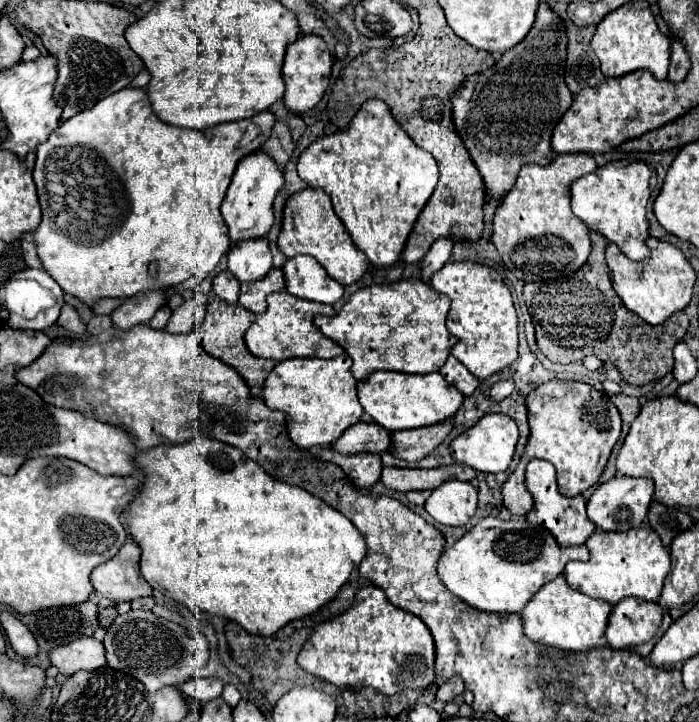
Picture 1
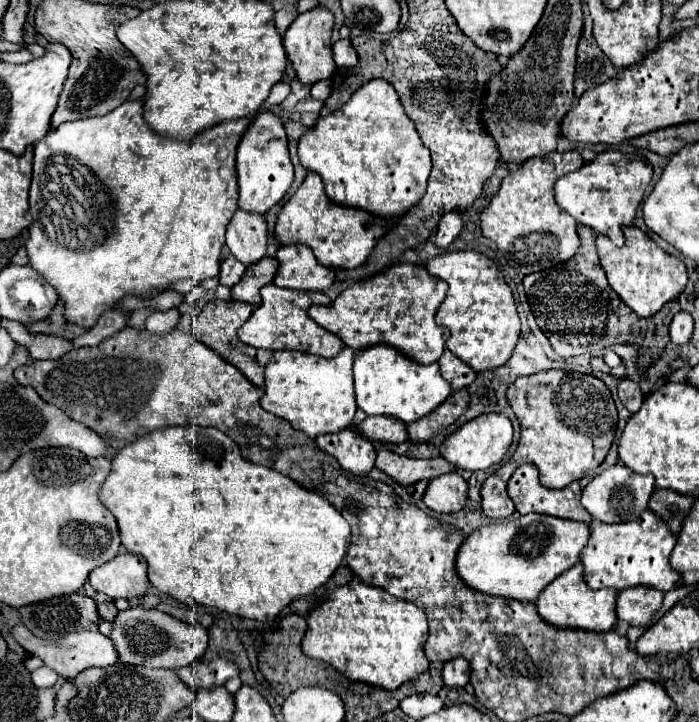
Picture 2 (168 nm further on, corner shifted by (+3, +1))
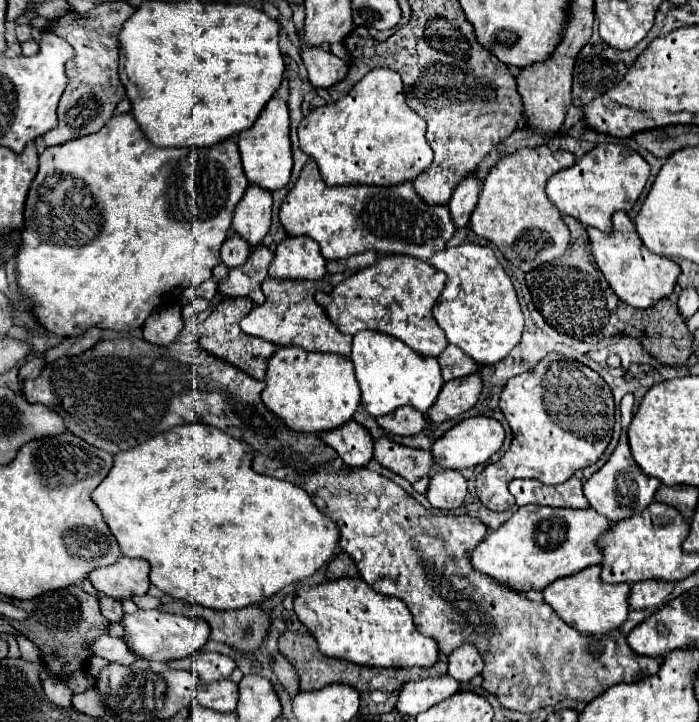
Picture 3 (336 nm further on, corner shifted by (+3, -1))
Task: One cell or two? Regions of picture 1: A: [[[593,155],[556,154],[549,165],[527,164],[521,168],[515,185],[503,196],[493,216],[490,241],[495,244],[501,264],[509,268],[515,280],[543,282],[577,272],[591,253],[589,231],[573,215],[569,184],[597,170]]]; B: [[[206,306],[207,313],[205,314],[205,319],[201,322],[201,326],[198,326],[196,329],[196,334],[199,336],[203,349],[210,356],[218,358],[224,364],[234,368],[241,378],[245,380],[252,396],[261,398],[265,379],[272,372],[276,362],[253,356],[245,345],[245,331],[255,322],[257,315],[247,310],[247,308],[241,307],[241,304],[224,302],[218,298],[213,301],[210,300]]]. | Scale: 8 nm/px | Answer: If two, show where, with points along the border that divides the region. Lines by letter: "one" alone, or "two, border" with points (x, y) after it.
A: one
B: one

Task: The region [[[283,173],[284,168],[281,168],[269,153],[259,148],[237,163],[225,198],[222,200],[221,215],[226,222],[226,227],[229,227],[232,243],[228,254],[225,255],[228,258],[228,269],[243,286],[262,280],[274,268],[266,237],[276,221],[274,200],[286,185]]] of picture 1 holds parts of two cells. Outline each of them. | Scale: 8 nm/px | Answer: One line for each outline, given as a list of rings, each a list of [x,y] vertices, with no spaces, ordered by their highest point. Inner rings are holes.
[[[262,148],[241,158],[237,163],[235,173],[224,200],[221,203],[221,215],[226,227],[229,227],[231,243],[239,240],[264,238],[271,231],[276,217],[274,216],[274,200],[280,190],[286,185],[284,168],[281,168],[274,158]]]
[[[266,237],[239,240],[232,243],[228,254],[228,269],[242,285],[262,280],[273,267],[272,253]]]

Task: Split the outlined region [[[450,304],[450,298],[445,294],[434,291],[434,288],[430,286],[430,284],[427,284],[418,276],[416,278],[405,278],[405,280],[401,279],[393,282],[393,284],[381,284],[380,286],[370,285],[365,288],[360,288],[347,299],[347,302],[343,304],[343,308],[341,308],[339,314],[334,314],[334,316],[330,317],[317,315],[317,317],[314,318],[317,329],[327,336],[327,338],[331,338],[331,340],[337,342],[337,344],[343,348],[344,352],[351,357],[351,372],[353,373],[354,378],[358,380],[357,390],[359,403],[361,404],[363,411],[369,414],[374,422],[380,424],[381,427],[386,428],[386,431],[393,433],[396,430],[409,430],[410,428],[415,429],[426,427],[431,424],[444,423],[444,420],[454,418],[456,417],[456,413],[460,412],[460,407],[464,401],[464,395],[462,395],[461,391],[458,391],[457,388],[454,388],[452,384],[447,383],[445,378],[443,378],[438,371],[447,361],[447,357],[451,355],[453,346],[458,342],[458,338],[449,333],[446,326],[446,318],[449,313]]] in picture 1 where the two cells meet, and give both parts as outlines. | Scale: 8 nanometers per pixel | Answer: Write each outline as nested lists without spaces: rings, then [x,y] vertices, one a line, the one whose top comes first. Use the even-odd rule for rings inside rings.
[[[418,276],[393,284],[360,288],[347,299],[339,314],[330,317],[317,315],[314,323],[321,333],[349,354],[351,372],[358,381],[376,370],[429,374],[440,370],[458,342],[446,326],[450,304],[450,298],[434,291]]]
[[[376,370],[367,378],[357,381],[358,399],[363,411],[386,431],[409,430],[431,424],[444,423],[456,417],[464,395],[438,372],[405,374],[399,371]]]

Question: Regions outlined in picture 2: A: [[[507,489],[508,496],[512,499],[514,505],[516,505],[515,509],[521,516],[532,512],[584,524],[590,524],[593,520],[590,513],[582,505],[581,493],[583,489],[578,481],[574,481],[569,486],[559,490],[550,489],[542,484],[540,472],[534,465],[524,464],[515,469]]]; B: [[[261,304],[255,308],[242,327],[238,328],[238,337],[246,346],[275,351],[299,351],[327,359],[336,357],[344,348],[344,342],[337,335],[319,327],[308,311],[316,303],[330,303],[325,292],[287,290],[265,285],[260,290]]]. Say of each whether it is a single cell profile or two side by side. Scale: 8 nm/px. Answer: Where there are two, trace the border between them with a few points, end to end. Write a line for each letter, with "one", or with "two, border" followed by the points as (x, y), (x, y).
A: one
B: one

